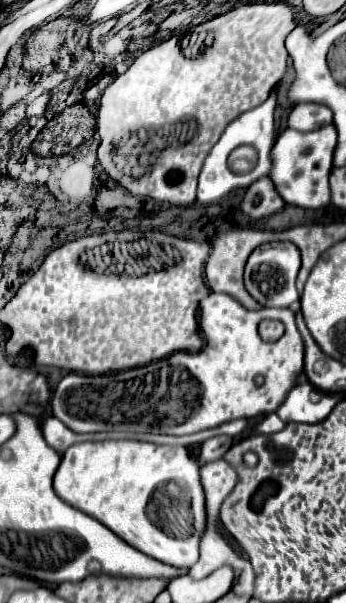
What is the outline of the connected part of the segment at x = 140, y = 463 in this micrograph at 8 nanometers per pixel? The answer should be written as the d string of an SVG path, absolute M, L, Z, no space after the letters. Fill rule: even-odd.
M217 436L209 438L201 444L197 458L191 458L185 446L159 446L151 442L139 440L103 440L103 442L81 442L69 446L63 456L61 464L53 478L53 488L61 500L71 504L73 508L93 516L109 530L113 530L119 538L123 538L129 546L137 548L139 552L175 566L187 568L193 566L199 558L199 542L207 528L207 514L205 514L205 492L201 486L199 470L201 464L207 460L219 460L233 444L233 438ZM175 500L189 500L189 510L175 512Z

